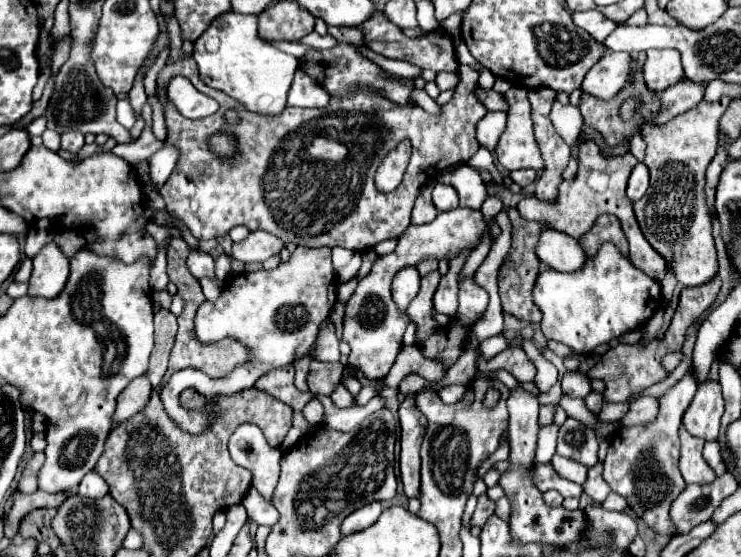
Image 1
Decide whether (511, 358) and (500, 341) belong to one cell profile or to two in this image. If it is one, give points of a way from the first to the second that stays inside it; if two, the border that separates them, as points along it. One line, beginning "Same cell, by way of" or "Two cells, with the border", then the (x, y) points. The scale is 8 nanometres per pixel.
Two cells, with the border (479, 352), (486, 359), (492, 359), (498, 353), (505, 351), (510, 344)

